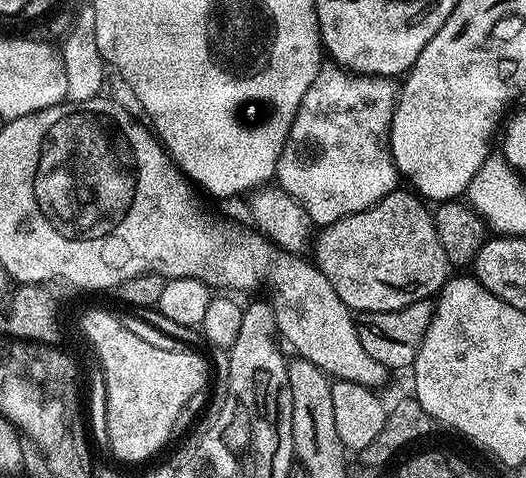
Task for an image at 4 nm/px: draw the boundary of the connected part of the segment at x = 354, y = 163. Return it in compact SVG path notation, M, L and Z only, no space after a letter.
M336 65L322 66L321 72L315 77L315 81L311 81L311 89L307 89L307 93L295 113L295 121L289 130L289 138L286 139L285 147L281 150L281 156L277 161L275 179L280 188L285 190L306 211L314 224L334 223L343 217L359 213L363 209L373 207L383 197L391 194L392 191L398 190L399 176L397 167L393 164L393 154L389 148L389 130L391 129L393 114L397 108L398 98L399 83L396 78L387 75L359 75L356 71L347 71L345 68Z

